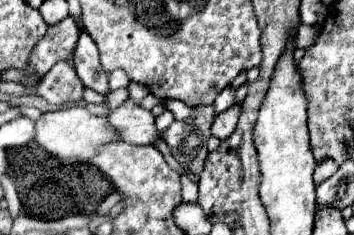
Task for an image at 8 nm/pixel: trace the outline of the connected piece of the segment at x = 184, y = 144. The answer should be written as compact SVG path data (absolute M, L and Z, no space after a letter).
M202 105L192 109L192 117L184 121L174 121L164 133L164 141L170 147L172 157L186 169L192 171L198 179L204 169L208 155L206 141L210 139L210 125L214 121L212 105Z

